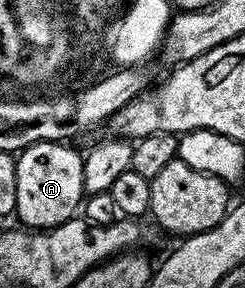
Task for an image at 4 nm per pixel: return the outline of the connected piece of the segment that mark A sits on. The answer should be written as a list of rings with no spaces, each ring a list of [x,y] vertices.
[[[40,140],[38,144],[25,148],[16,157],[17,167],[17,206],[16,218],[22,220],[24,227],[29,230],[48,230],[57,227],[58,224],[74,219],[73,212],[82,207],[83,197],[86,195],[83,186],[83,162],[84,155],[73,149],[74,145],[60,140]]]

